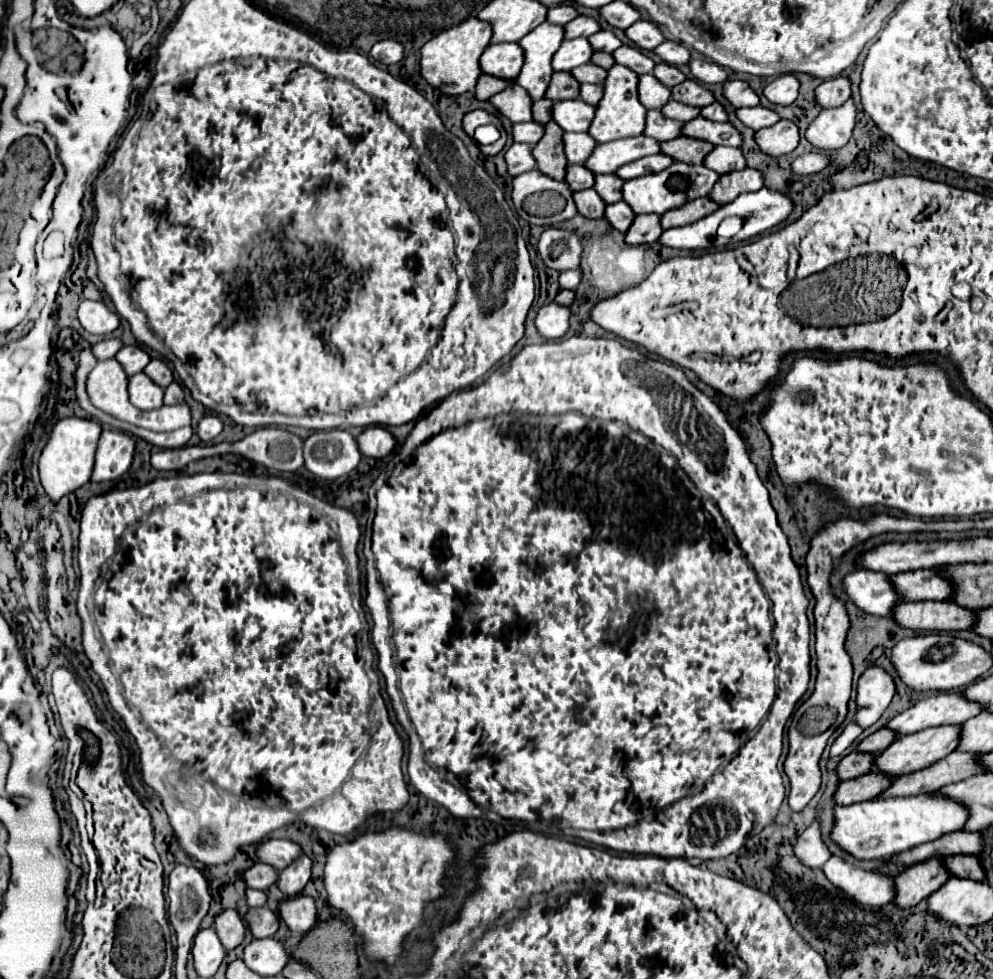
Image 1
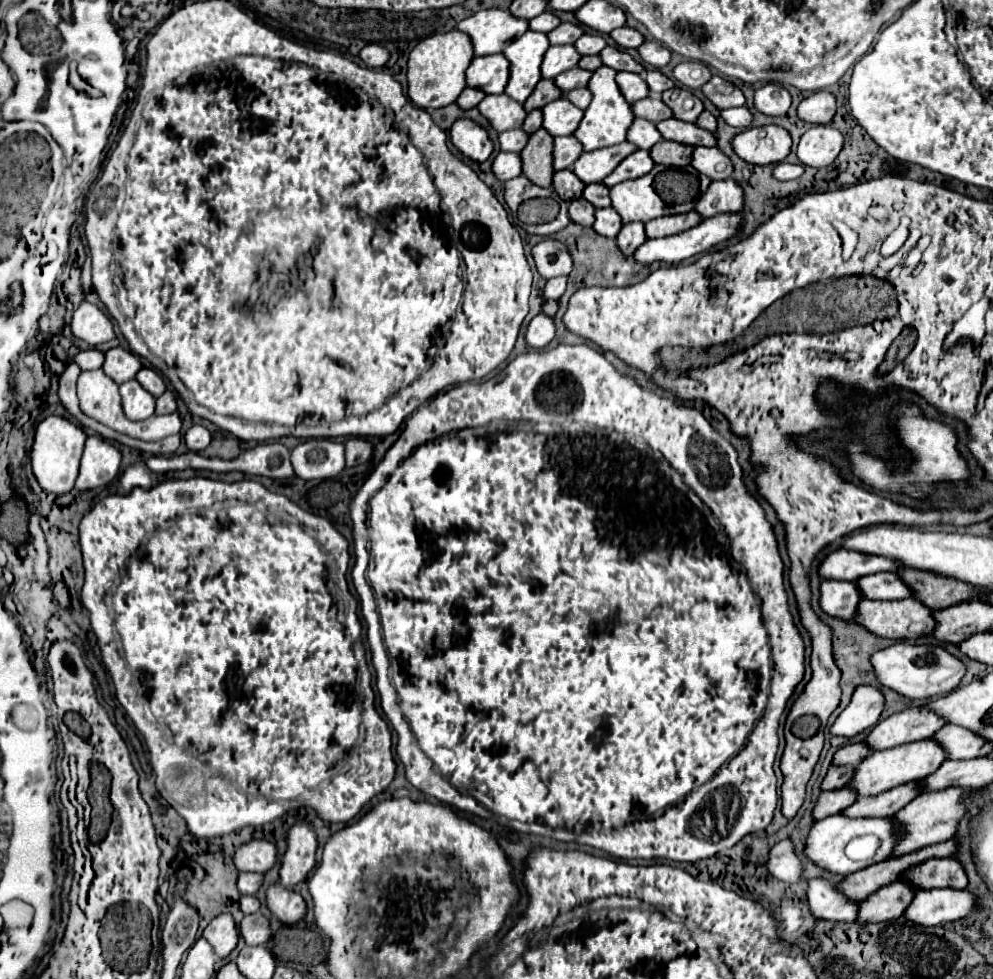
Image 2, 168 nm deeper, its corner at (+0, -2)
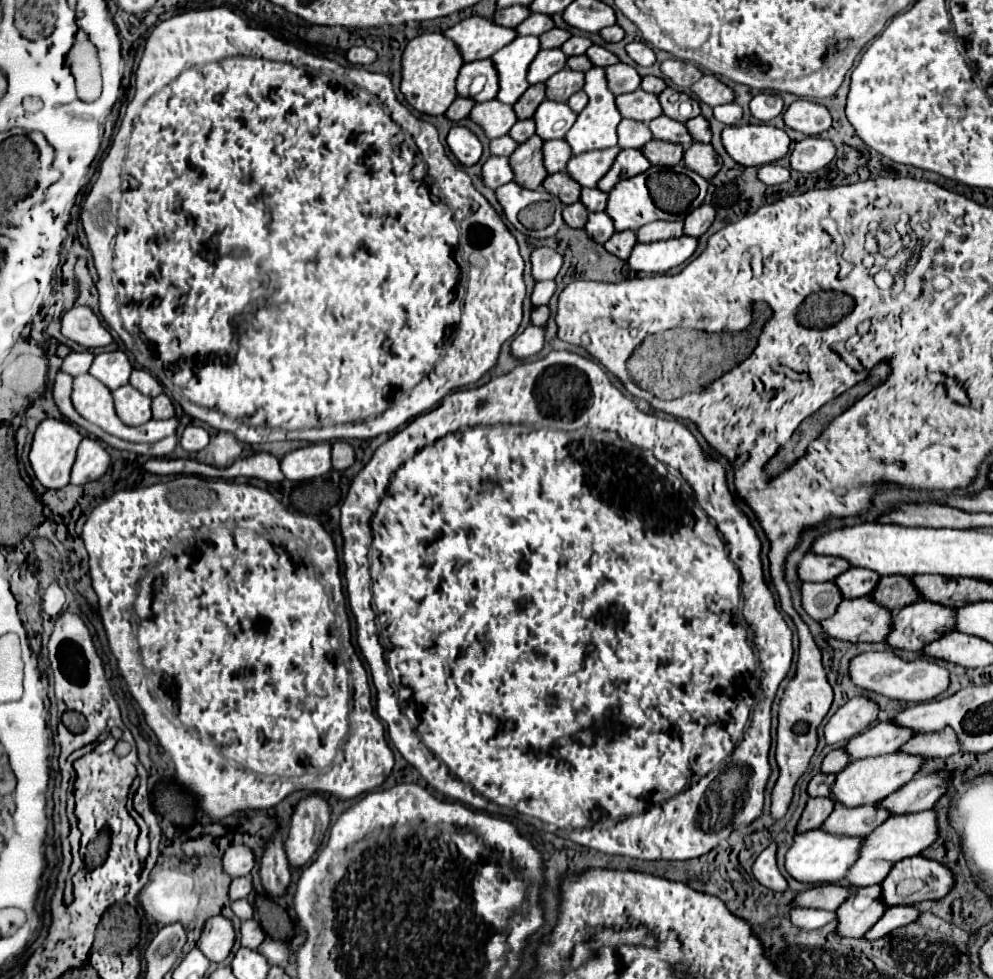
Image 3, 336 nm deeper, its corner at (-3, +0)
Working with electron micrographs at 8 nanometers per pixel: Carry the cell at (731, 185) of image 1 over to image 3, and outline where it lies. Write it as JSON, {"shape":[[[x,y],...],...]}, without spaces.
{"shape":[[[702,204],[700,208],[688,212],[688,216],[684,218],[684,234],[686,236],[702,236],[712,222],[714,222],[714,206]]]}

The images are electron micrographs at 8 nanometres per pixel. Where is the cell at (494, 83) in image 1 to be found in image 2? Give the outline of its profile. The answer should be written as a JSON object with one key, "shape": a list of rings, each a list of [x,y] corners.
{"shape":[[[465,88],[465,90],[461,92],[461,96],[457,98],[457,104],[459,104],[463,110],[469,110],[469,108],[475,108],[483,98],[485,98],[485,92],[483,92],[483,90]]]}

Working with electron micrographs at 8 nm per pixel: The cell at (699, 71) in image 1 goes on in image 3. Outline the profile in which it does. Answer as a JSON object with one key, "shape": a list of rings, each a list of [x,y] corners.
{"shape":[[[674,58],[664,60],[664,62],[660,64],[660,70],[662,70],[662,74],[668,76],[678,88],[688,88],[690,84],[694,84],[694,80],[700,80],[700,78],[702,78],[702,72],[700,72],[696,66],[692,66],[692,64],[688,64],[688,62],[674,60]]]}

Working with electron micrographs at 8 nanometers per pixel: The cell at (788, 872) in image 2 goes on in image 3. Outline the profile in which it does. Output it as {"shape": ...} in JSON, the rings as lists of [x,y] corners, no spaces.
{"shape":[[[770,844],[752,864],[752,874],[754,878],[768,890],[772,892],[784,892],[786,890],[786,880],[780,876],[780,870],[776,866],[776,844]]]}

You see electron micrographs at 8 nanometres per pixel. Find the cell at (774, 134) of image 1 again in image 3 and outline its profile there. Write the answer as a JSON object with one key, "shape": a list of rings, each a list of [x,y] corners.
{"shape":[[[766,124],[726,126],[722,130],[722,146],[734,162],[742,166],[762,166],[780,160],[790,146],[784,130]]]}

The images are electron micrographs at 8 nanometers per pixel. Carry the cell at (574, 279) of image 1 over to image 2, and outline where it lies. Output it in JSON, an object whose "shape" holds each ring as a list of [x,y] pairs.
{"shape":[[[557,276],[557,278],[547,280],[545,298],[547,300],[559,300],[563,296],[563,292],[565,292],[565,286],[567,286],[567,276]]]}

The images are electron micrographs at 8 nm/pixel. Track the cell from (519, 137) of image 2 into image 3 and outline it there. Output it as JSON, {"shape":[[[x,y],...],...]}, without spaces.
{"shape":[[[502,136],[502,138],[496,138],[490,142],[490,154],[492,156],[510,156],[516,146],[518,144],[514,140],[510,140],[508,136]]]}

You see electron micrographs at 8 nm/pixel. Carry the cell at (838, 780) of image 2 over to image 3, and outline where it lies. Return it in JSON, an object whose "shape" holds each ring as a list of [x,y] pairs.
{"shape":[[[816,774],[810,780],[810,784],[808,784],[808,796],[812,796],[812,798],[816,798],[816,796],[822,796],[822,798],[830,796],[830,784],[832,782],[834,782],[834,774],[830,774],[830,776]]]}

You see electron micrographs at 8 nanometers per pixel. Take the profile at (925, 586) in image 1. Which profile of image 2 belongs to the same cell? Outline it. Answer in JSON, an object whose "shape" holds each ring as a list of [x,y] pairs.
{"shape":[[[879,572],[857,580],[861,592],[869,600],[905,600],[913,598],[913,590],[893,572]]]}

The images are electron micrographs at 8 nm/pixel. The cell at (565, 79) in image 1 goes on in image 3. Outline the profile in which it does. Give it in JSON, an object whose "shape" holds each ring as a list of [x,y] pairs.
{"shape":[[[536,84],[536,86],[530,86],[530,88],[522,94],[522,98],[514,104],[514,112],[516,112],[518,120],[528,120],[528,118],[534,116],[536,108],[538,108],[540,102],[546,98],[546,96],[544,96],[544,90],[546,90],[544,84]]]}

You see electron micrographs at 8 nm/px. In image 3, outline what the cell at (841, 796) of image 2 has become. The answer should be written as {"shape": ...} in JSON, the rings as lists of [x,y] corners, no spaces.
{"shape":[[[810,798],[798,820],[796,832],[802,834],[802,832],[818,830],[822,826],[822,822],[830,816],[832,810],[834,810],[834,802],[830,798]]]}

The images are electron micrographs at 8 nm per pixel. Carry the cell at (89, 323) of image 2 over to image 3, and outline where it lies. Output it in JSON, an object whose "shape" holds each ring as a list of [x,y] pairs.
{"shape":[[[88,306],[72,308],[62,316],[62,334],[86,348],[100,348],[112,342],[110,332]]]}

